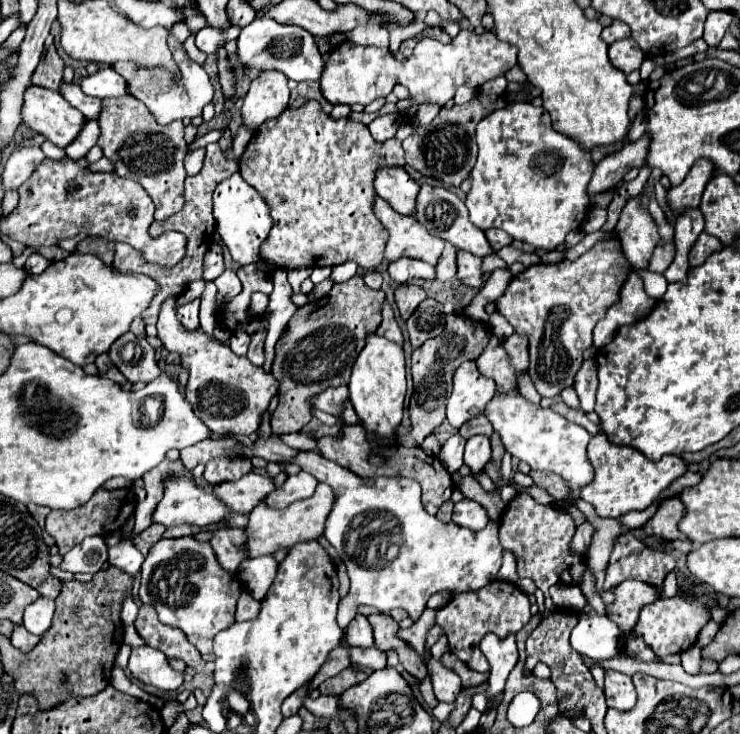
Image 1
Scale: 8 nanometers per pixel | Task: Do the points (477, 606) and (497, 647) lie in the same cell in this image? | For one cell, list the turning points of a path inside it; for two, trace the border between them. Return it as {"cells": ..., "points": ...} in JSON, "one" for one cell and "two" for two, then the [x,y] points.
{"cells":"two","points":[[489,671],[488,660],[479,646],[483,636],[487,634],[508,636],[509,634],[516,633]]}

